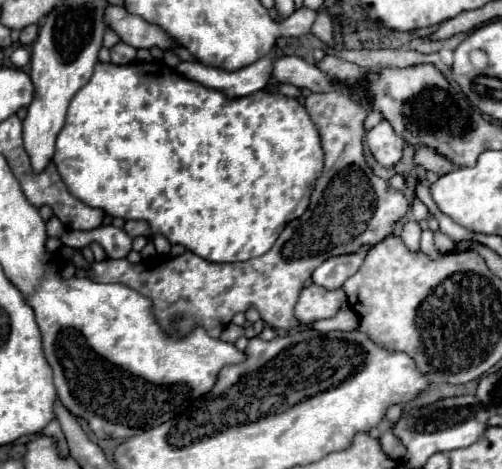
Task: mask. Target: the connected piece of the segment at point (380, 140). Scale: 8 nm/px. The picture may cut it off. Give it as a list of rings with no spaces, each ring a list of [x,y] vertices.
[[[382,120],[378,126],[374,126],[366,134],[366,142],[370,152],[382,166],[396,166],[400,162],[404,150],[404,138],[396,134],[390,122]]]

